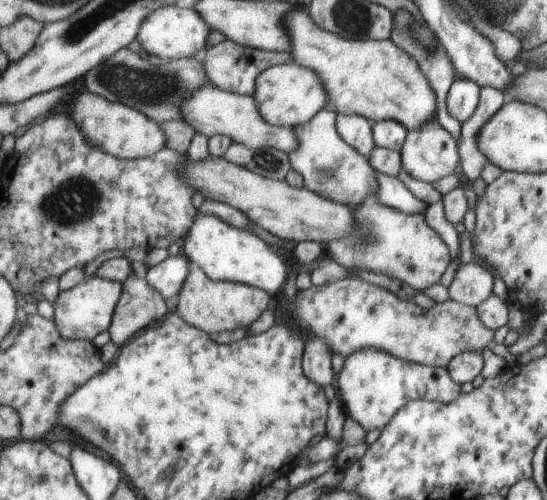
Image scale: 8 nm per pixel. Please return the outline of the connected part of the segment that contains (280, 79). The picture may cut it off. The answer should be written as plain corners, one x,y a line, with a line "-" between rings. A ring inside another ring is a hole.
291,60
284,65
274,65
260,74
257,89
251,96
259,106
263,118
278,127
303,125
329,105
329,92
319,74

